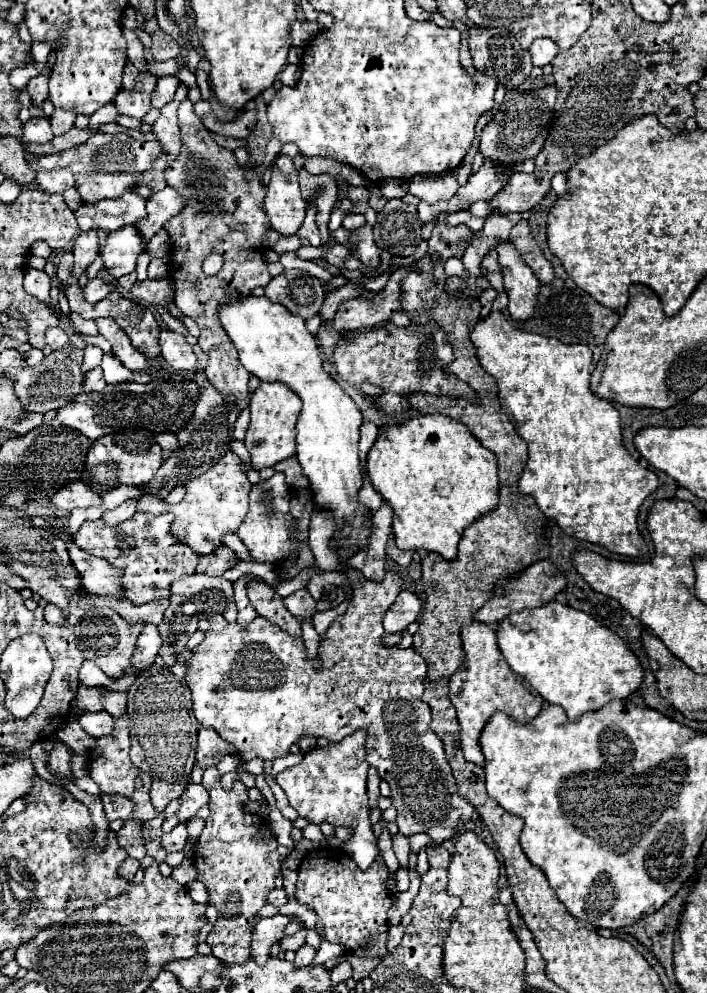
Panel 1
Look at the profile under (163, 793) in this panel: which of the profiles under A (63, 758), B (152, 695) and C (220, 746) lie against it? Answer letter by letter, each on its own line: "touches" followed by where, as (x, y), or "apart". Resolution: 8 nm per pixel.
A: apart
B: touches (170, 781)
C: apart

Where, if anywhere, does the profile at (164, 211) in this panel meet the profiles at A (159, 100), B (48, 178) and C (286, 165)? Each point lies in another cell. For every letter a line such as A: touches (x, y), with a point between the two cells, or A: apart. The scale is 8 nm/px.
A: apart
B: apart
C: apart

